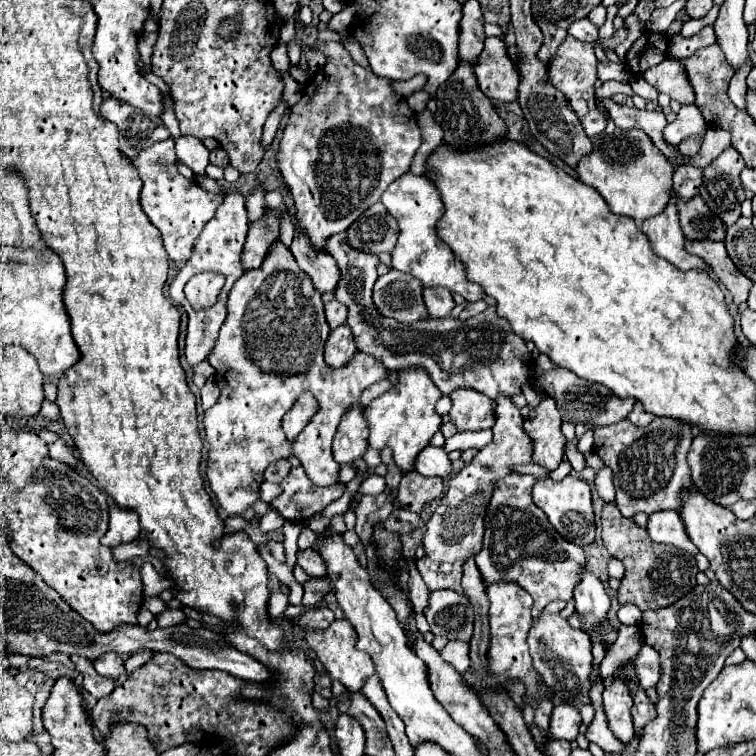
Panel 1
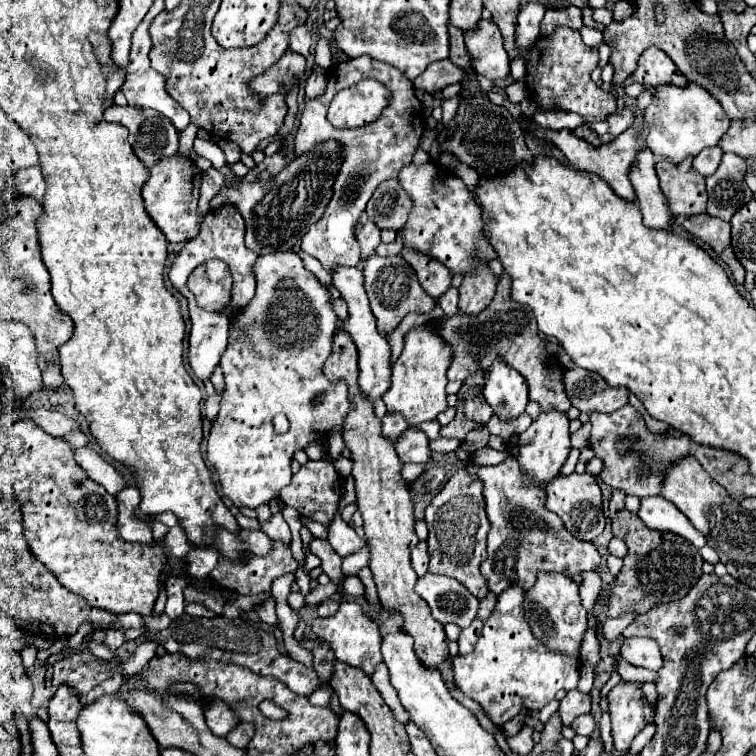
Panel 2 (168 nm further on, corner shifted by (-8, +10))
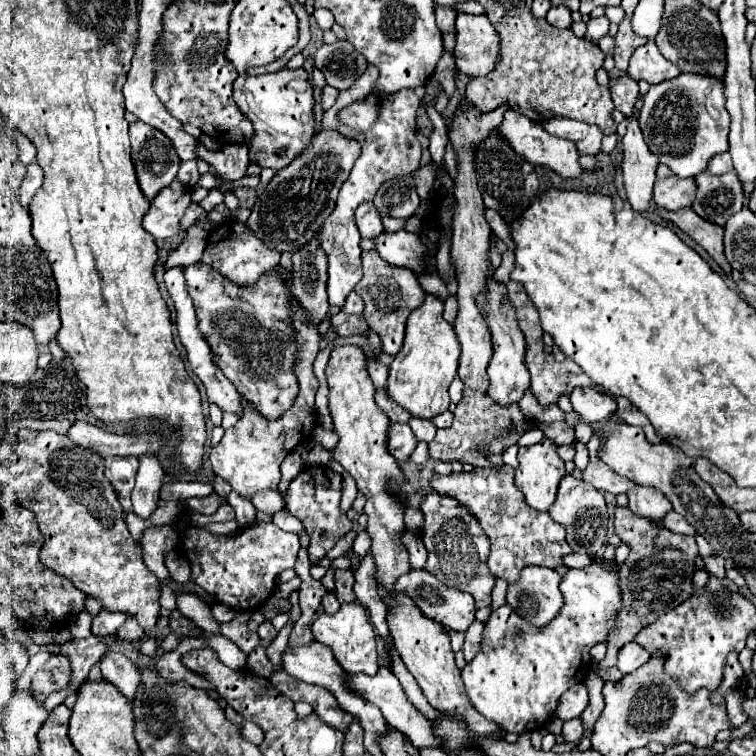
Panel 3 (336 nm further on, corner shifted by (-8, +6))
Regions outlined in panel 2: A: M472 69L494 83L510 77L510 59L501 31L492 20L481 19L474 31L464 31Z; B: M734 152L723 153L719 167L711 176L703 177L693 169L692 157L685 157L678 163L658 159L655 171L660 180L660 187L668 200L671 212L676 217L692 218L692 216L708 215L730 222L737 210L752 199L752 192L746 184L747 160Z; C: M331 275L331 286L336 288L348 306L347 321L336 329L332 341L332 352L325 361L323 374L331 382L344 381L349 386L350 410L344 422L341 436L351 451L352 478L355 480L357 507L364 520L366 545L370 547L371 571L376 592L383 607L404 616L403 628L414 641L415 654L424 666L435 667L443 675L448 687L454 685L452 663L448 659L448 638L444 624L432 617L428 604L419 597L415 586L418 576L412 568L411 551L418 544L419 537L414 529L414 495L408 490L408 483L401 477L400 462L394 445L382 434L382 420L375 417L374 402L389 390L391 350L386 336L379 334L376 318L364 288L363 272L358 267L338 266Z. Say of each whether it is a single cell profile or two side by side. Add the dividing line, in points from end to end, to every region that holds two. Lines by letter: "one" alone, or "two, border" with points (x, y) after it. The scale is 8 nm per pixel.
A: one
B: two, border (706, 177), (706, 211), (708, 214)
C: two, border (342, 328), (350, 336), (356, 348), (357, 385), (360, 394), (372, 406)

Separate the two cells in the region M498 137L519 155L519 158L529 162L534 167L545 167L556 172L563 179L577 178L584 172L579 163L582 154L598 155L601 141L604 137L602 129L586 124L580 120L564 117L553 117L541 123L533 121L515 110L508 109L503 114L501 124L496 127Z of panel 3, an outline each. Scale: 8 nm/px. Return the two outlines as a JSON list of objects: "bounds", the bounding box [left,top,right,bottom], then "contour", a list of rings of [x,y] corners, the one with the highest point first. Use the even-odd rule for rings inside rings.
[{"bounds":[496,109,584,179],"contour":[[[508,109],[503,114],[501,124],[496,127],[498,137],[519,155],[519,158],[529,162],[534,167],[545,167],[556,172],[563,179],[577,178],[584,172],[579,163],[578,147],[573,141],[559,138],[546,132],[540,121],[533,121],[515,110]]]},{"bounds":[542,117,604,155],"contour":[[[553,117],[542,123],[549,134],[573,141],[578,147],[578,154],[598,155],[604,137],[602,129],[580,120]]]}]

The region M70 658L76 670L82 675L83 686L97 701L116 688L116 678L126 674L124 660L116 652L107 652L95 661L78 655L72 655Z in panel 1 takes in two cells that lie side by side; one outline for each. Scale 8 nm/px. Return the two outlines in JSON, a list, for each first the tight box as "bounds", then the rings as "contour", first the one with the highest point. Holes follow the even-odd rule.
[{"bounds":[92,652,126,678],"contour":[[[107,652],[92,661],[92,663],[99,675],[119,678],[119,676],[126,674],[124,660],[116,652]]]},{"bounds":[70,655,116,701],"contour":[[[72,655],[70,658],[71,662],[75,664],[76,670],[82,675],[83,686],[97,701],[116,688],[116,678],[99,675],[99,672],[95,671],[92,661],[78,655]]]}]

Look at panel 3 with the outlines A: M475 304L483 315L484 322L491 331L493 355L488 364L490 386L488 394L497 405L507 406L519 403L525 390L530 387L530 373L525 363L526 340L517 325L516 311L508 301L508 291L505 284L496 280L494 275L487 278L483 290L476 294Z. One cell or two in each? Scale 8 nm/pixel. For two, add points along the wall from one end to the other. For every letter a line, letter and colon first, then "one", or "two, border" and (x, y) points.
A: one

